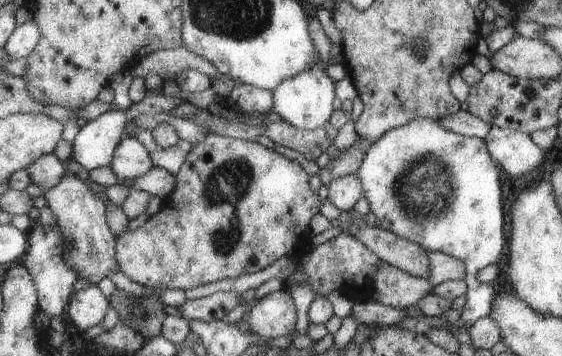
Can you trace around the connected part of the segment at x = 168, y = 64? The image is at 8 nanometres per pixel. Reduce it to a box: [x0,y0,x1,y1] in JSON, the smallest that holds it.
[129,44,219,81]

